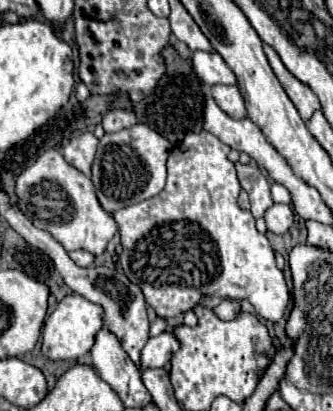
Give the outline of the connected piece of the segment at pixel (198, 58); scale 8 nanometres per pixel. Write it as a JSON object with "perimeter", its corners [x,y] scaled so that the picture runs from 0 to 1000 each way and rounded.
{"perimeter":[[[583,124],[577,163],[589,182],[625,207],[655,207],[655,202],[709,207],[709,182],[697,178],[697,168],[673,153],[673,144],[655,129]]]}

